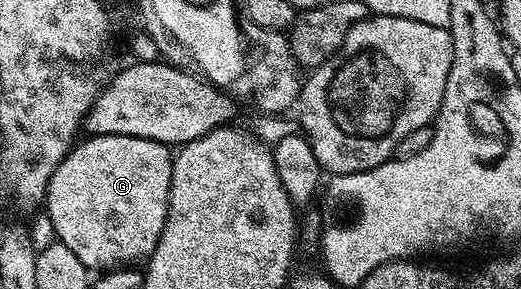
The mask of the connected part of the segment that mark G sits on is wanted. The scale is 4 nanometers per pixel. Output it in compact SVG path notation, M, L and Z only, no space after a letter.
M100 134L84 137L71 147L65 160L61 160L47 182L45 213L51 217L55 238L68 245L91 272L106 272L146 263L153 248L157 248L157 240L161 240L161 232L165 228L172 161L172 151L164 143L148 138Z

